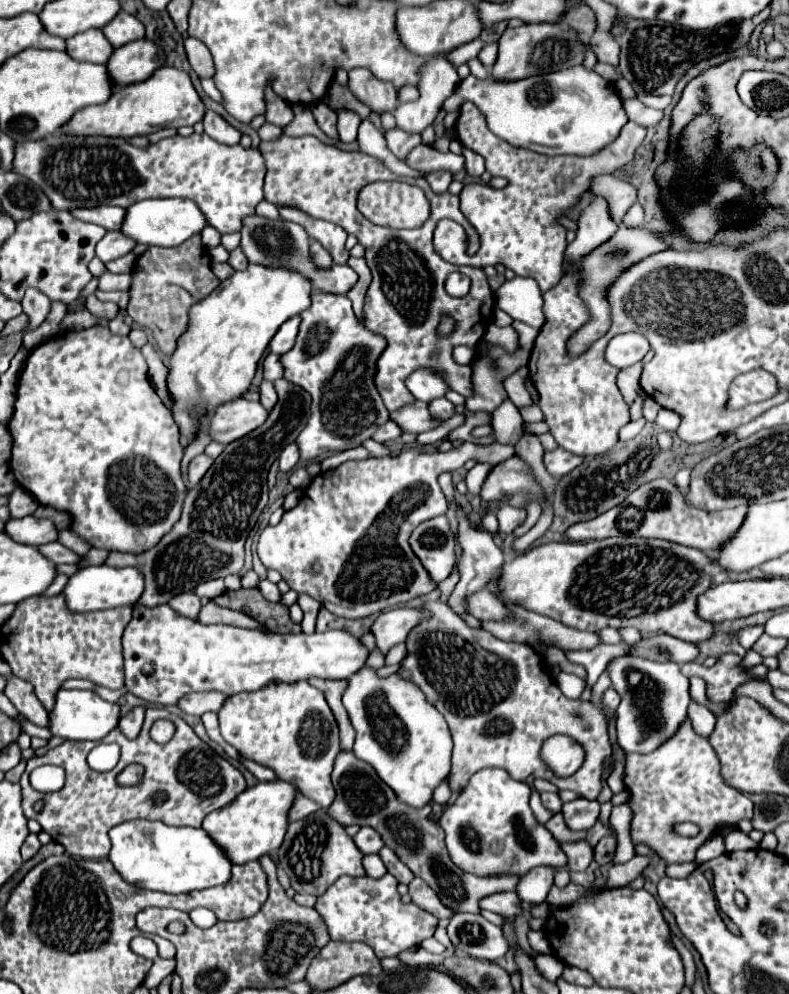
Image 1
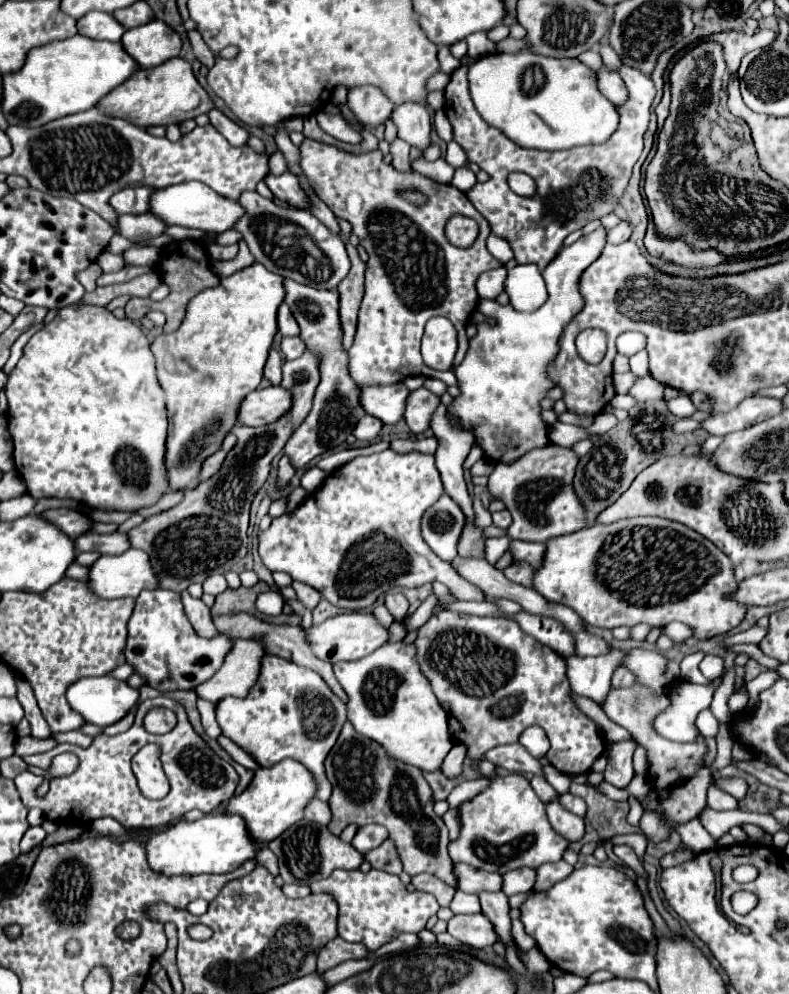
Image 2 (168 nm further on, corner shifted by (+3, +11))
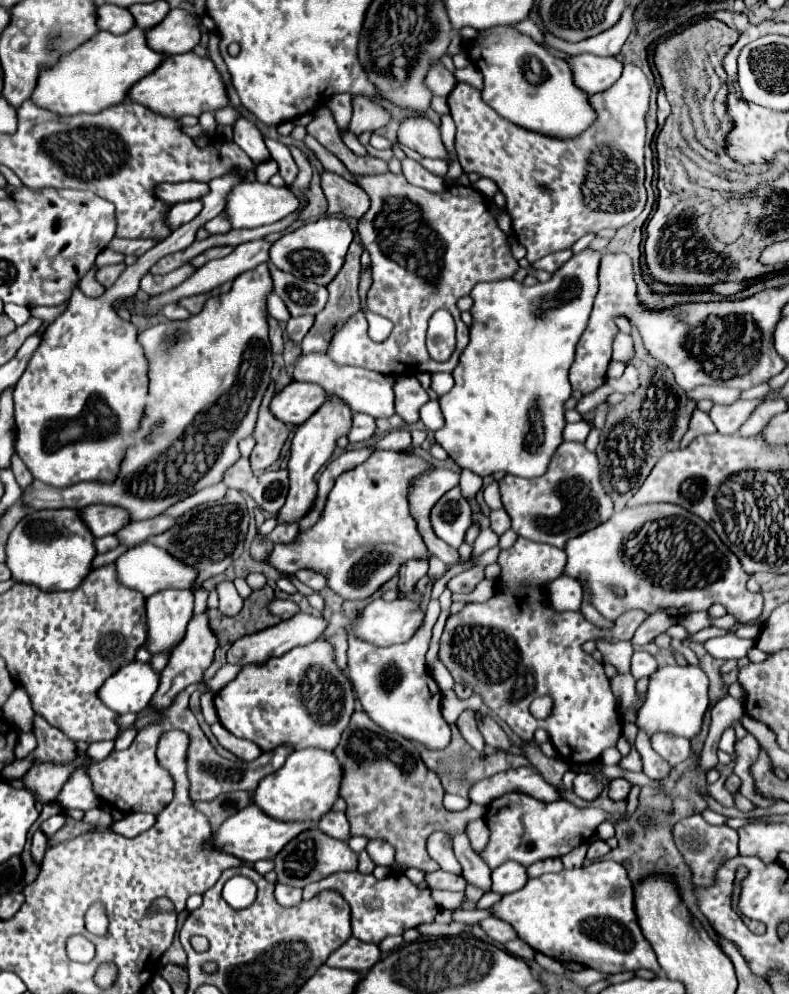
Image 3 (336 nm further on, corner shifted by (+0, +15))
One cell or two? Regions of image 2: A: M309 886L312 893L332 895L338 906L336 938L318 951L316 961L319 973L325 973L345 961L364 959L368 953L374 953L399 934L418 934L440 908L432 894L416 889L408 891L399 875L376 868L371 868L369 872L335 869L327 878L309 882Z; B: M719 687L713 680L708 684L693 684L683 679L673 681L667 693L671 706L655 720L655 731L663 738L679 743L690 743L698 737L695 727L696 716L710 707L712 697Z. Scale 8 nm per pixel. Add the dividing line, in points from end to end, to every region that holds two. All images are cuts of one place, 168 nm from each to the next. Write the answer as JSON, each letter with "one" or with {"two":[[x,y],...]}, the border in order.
{"A":{"two":[[336,935],[348,941],[360,942],[369,952]]},"B":"one"}

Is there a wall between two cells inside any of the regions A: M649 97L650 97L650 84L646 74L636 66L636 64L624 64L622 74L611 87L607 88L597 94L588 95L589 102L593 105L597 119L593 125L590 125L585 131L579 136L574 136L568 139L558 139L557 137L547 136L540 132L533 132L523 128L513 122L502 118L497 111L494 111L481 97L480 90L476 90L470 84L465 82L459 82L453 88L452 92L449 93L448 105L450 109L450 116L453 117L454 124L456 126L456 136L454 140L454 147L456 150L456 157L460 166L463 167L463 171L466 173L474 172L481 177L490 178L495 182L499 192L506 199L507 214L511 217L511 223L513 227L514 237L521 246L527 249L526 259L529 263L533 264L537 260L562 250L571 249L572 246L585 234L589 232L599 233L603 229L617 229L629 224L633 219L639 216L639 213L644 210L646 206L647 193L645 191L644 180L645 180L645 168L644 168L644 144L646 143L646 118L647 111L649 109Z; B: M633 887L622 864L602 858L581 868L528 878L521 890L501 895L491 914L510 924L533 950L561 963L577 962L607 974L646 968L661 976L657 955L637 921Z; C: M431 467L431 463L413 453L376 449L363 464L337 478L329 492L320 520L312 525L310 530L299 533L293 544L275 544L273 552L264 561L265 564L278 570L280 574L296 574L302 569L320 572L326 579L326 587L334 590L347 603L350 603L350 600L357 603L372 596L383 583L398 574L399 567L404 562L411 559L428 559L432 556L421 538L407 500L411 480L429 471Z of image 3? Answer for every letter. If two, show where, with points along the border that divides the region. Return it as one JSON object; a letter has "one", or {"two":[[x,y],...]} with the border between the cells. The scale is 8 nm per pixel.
{"A":"one","B":"one","C":"one"}

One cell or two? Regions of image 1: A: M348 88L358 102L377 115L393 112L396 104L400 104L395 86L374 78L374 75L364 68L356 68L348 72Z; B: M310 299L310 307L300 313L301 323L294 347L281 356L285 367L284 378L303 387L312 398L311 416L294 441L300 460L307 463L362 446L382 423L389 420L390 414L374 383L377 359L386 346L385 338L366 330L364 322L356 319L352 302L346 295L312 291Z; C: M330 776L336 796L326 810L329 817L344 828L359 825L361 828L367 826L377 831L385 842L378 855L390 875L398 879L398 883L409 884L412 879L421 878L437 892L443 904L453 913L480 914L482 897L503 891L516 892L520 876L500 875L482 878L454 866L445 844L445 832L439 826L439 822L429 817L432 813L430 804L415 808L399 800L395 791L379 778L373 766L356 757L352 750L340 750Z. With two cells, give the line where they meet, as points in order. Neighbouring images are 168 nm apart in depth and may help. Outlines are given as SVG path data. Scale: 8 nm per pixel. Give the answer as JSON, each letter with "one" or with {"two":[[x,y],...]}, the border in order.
{"A":"one","B":"one","C":{"two":[[385,846],[388,846],[394,852],[412,872],[414,877]]}}

